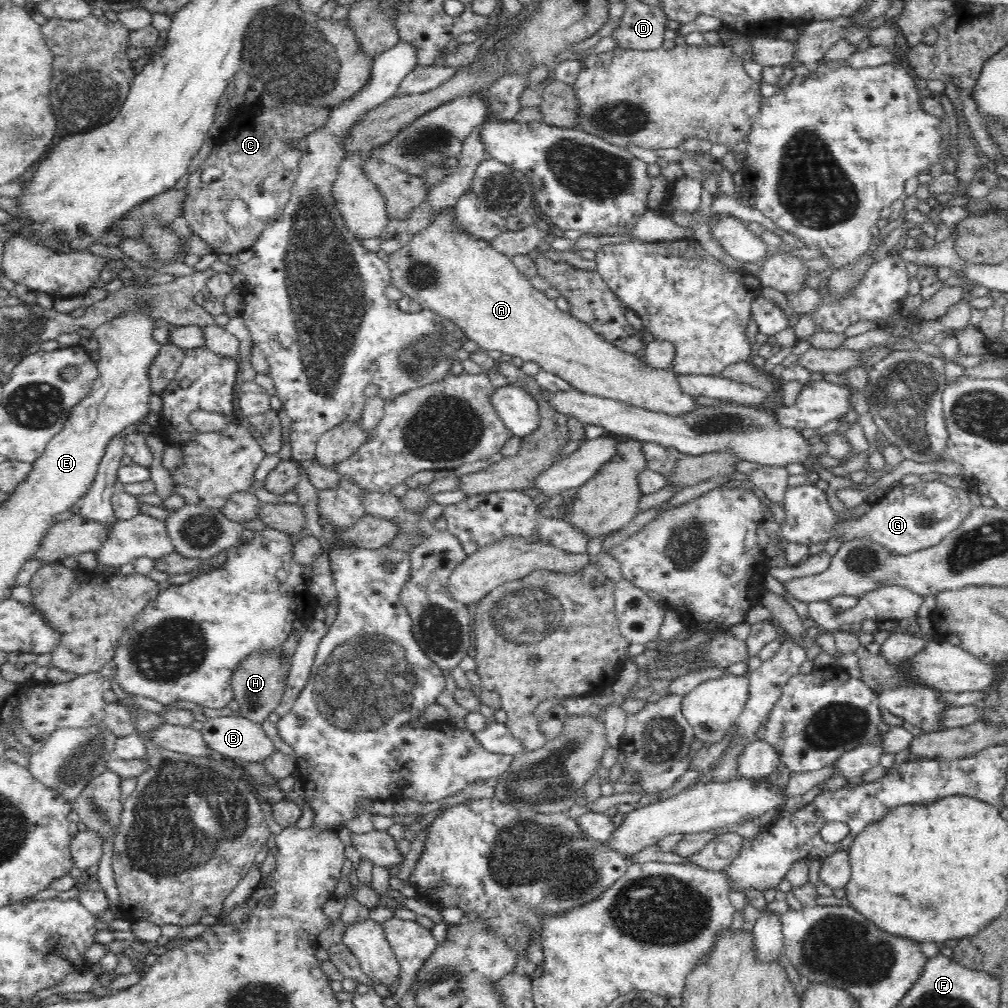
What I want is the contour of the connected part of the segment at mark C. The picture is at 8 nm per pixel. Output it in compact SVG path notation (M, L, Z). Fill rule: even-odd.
M278 101L276 107L268 108L264 105L258 109L258 104L250 105L246 115L229 119L220 129L220 134L215 136L214 149L206 160L196 160L192 164L192 175L186 191L188 197L185 199L185 220L188 226L211 248L212 252L219 254L233 254L247 250L256 242L257 236L264 232L264 228L274 225L284 211L286 204L291 198L291 189L297 181L300 170L300 140L315 132L329 118L330 110L325 105L315 106L313 104L294 104ZM210 167L216 167L224 174L220 180L208 184L202 182L202 171ZM233 200L242 200L248 205L247 225L243 228L234 228L228 224L227 212Z

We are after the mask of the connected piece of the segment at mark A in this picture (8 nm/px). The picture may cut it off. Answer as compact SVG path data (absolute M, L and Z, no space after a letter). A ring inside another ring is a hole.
M454 207L442 210L428 228L418 231L402 248L389 254L391 283L403 295L416 300L422 309L428 309L442 318L454 321L464 334L484 351L499 350L518 356L523 362L536 362L540 370L551 372L567 380L572 388L592 396L619 400L652 412L669 416L684 416L699 407L694 396L686 394L671 369L660 370L646 364L640 354L620 350L616 345L596 334L588 324L574 318L570 312L556 307L556 300L536 290L506 255L496 251L489 240L478 239L453 224L457 217Z

